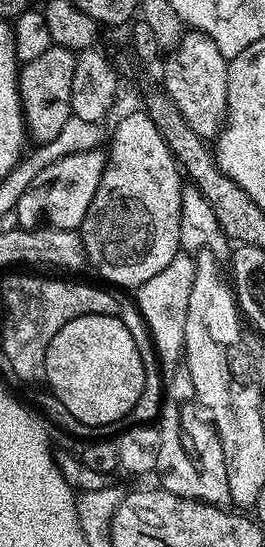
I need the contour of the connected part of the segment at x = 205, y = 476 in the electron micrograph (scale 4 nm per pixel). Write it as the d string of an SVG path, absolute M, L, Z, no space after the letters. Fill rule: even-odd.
M178 371L173 374L173 381L168 385L166 395L158 413L158 427L161 435L158 455L157 474L163 490L181 496L183 499L197 499L213 505L222 505L229 500L229 482L226 480L225 453L221 437L211 418L211 410L199 401L180 405L193 396L192 376ZM182 429L192 447L194 456L186 453L182 441Z

